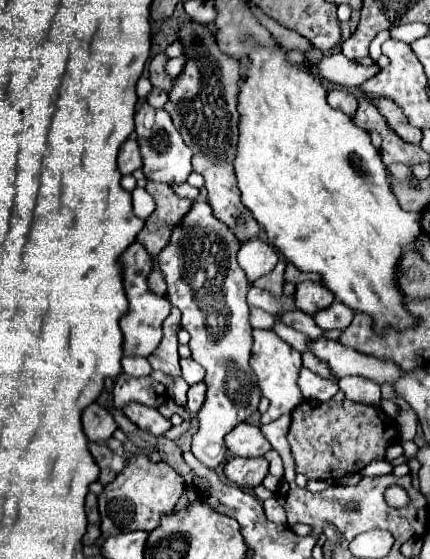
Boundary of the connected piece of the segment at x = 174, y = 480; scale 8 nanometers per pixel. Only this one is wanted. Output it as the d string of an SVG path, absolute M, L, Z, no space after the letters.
M145 454L133 456L127 468L105 486L99 494L99 512L101 512L101 532L103 538L133 532L133 530L155 530L161 524L161 516L173 512L177 500L185 490L185 480L169 464L153 464Z

